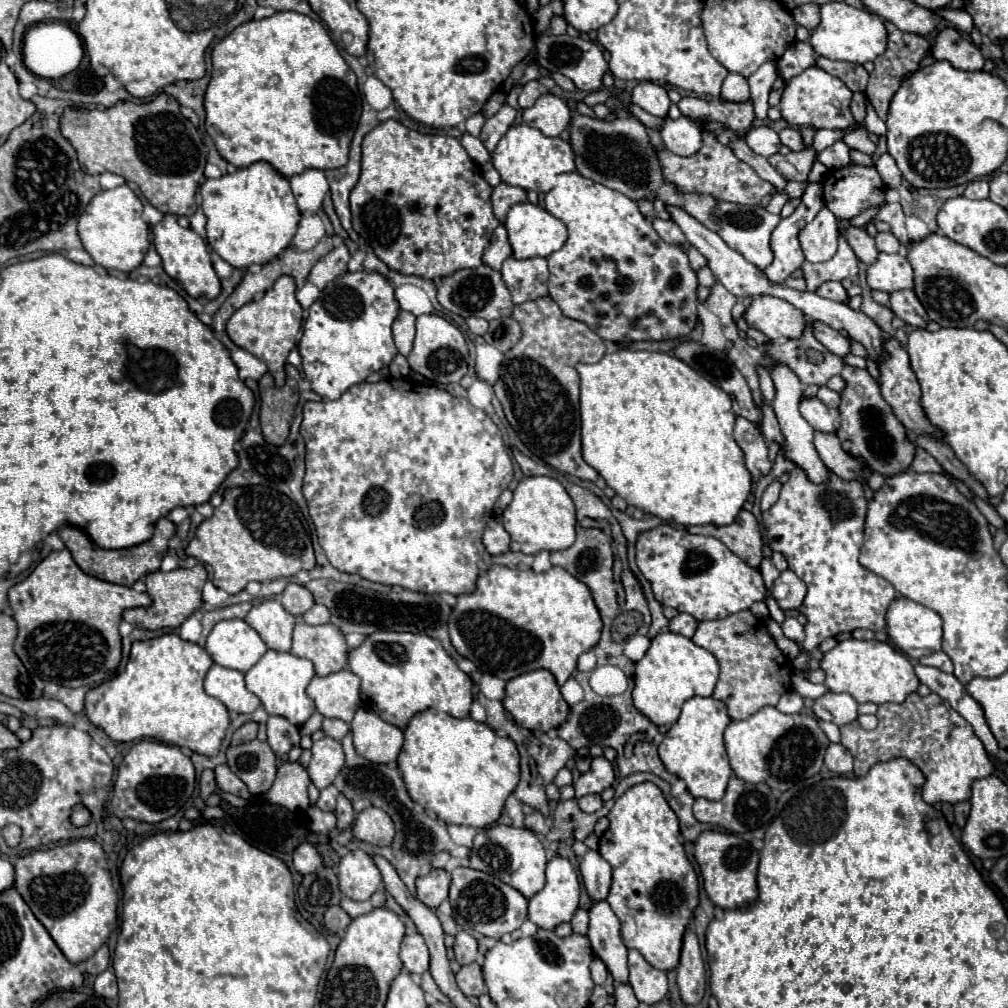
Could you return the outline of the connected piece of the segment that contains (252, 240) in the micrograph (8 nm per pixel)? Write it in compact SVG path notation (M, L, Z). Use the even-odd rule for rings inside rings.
M254 162L222 178L208 178L200 186L202 210L206 214L206 240L211 250L234 268L266 264L286 250L296 234L300 210L292 196L288 178L276 172L268 162Z

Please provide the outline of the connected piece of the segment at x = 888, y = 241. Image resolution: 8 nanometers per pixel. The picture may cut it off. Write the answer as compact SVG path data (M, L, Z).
M878 232L878 236L874 240L876 240L876 248L880 252L892 254L892 252L900 250L900 242L898 242L898 238L892 232Z

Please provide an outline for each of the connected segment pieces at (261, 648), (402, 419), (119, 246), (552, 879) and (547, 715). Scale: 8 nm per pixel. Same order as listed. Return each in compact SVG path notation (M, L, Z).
M222 620L206 638L212 660L224 668L248 672L268 650L260 636L244 620Z
M388 378L374 384L370 382L354 384L338 400L306 402L300 434L306 442L306 476L304 476L302 492L308 502L308 510L318 534L318 542L336 570L348 574L360 574L370 582L402 586L408 590L428 592L428 594L450 592L458 596L458 594L468 594L472 592L472 588L476 588L478 560L484 554L482 530L492 516L494 502L498 500L502 490L508 488L512 480L512 460L504 446L502 434L498 426L486 416L484 410L478 410L466 398L456 398L436 386L412 382L410 378Z
M126 184L98 192L90 200L84 214L78 220L78 234L84 244L84 250L92 256L96 264L100 264L106 270L114 268L118 272L132 272L142 264L144 254L150 246L150 228L142 220L142 202Z
M554 856L546 866L546 884L528 900L528 918L540 928L554 930L562 922L570 922L578 908L580 884L572 864Z
M532 670L508 680L502 704L518 726L524 726L532 732L548 732L550 728L558 728L566 720L570 710L560 694L554 676L548 670Z

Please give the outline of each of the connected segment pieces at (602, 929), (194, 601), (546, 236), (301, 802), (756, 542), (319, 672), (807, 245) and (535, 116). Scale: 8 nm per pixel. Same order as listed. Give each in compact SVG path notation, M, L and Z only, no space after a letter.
M606 900L594 902L588 910L590 926L588 926L588 940L592 942L594 954L606 964L614 980L628 982L628 964L626 954L628 948L620 936L620 920L612 912Z
M196 564L190 570L178 568L172 572L152 572L146 576L146 592L152 598L148 608L130 608L124 610L124 620L132 626L140 626L146 630L160 630L160 628L178 628L188 616L192 616L198 608L202 608L202 586L208 578L208 572L202 564Z
M524 202L524 204L516 204L510 208L508 216L506 216L506 222L504 222L504 228L508 232L508 240L512 244L512 256L516 260L526 260L526 258L534 258L534 256L550 256L552 252L560 250L568 238L568 232L566 232L566 226L554 218L552 214L548 214L542 206L534 206L530 202Z
M300 762L282 764L278 768L272 788L264 794L264 798L288 810L308 810L310 808L310 798L306 792L308 784L310 784L308 772L306 768L300 766Z
M740 510L736 522L728 526L692 526L688 532L718 538L752 568L758 568L762 560L762 532L752 512Z
M296 624L290 652L308 658L316 668L316 676L328 676L348 666L348 644L334 624Z
M822 208L816 218L800 232L802 252L808 262L826 262L836 254L840 234L838 218L828 210Z
M544 94L532 108L526 108L522 112L522 120L528 126L538 128L544 136L560 136L568 126L570 108L560 96Z

